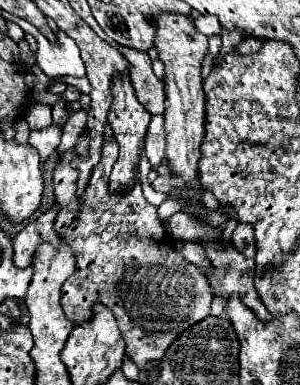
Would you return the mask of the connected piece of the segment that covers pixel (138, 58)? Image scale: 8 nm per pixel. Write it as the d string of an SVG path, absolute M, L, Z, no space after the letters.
M117 47L135 69L131 69L131 83L135 87L139 103L149 113L163 113L165 111L165 83L153 75L151 59L145 51L129 49L129 47Z

